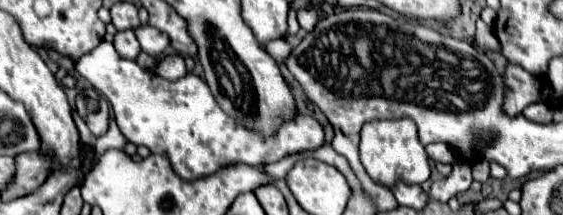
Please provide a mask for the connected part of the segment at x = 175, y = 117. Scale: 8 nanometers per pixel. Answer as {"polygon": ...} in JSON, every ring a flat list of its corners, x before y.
{"polygon":[[103,41,95,51,83,55,75,63,75,71,85,77,99,93,103,93,115,113,115,121,129,143,145,145,151,153,169,155,175,173,187,181,215,173,227,163,267,165,289,153,309,151,323,145,323,127,311,115,297,115,287,121,273,137,259,137,239,127,215,103,209,87,195,75,185,75,177,81,167,81,151,75,135,61,123,59,113,43]]}

